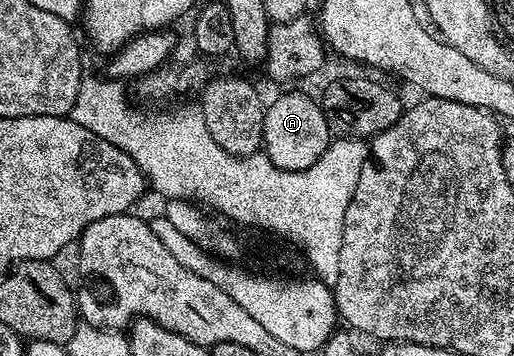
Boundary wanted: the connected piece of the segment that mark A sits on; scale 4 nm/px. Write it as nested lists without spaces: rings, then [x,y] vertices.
[[[286,91],[279,99],[274,99],[271,103],[269,100],[268,106],[266,107],[266,116],[264,117],[262,145],[264,153],[272,161],[272,165],[276,165],[285,171],[308,169],[308,165],[316,165],[316,161],[320,161],[324,149],[328,149],[331,141],[332,136],[328,129],[328,121],[322,112],[321,102],[315,96],[313,99],[312,96],[305,95],[302,91]]]

